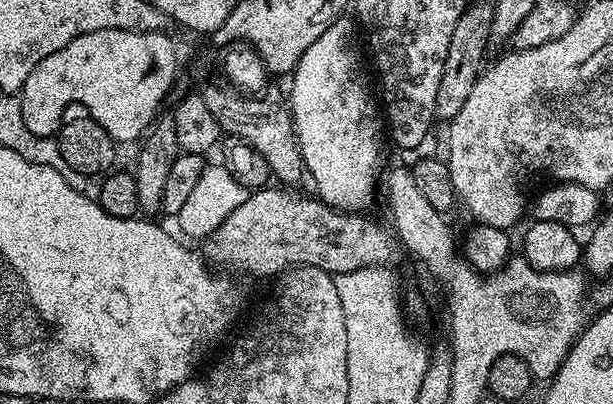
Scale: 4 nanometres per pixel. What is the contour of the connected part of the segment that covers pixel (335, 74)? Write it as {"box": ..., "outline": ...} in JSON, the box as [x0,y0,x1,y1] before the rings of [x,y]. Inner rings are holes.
{"box":[289,18,383,214],"outline":[[[340,18],[336,20],[317,42],[313,42],[305,54],[301,55],[291,80],[291,104],[289,111],[295,121],[295,139],[299,141],[299,149],[303,155],[303,166],[309,180],[315,183],[318,199],[330,208],[338,208],[340,212],[352,214],[362,213],[374,202],[375,183],[380,183],[379,163],[383,160],[383,144],[379,141],[379,124],[381,128],[381,112],[377,100],[371,97],[371,88],[367,85],[367,72],[359,61],[359,52],[351,41],[351,35],[357,32],[354,19]]]}

